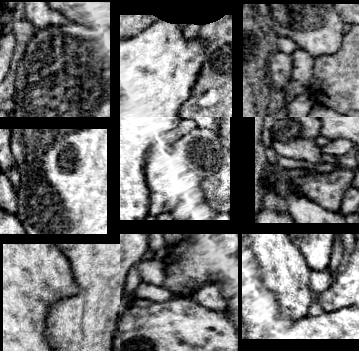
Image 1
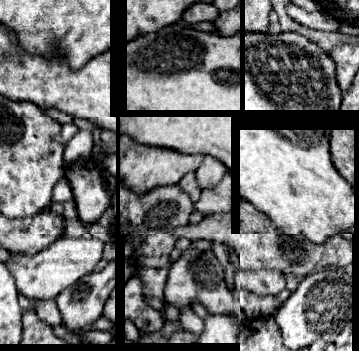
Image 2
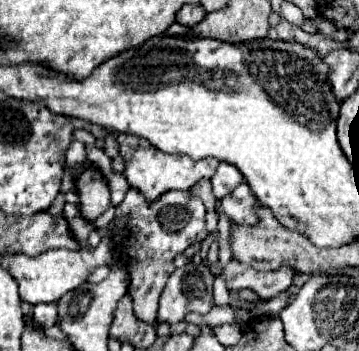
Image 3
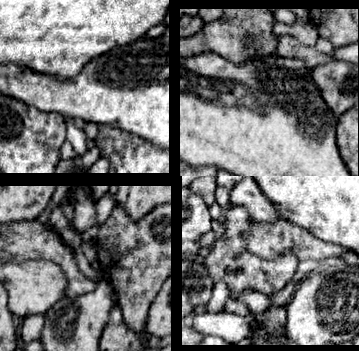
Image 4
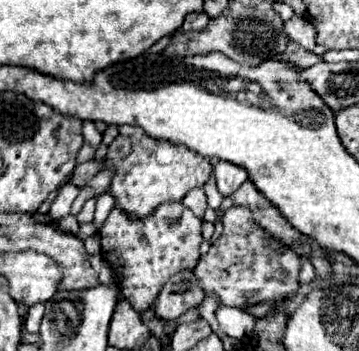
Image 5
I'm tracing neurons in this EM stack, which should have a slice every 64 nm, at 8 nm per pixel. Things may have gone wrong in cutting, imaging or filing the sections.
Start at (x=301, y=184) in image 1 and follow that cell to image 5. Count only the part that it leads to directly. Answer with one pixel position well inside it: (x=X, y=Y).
(x=127, y=333)

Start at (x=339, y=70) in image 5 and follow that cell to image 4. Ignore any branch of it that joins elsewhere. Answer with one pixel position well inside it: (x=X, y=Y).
(x=343, y=85)

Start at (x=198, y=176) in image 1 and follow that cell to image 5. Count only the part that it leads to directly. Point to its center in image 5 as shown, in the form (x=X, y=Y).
(x=145, y=255)

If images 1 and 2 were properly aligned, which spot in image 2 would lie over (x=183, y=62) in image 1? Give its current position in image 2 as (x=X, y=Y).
(x=300, y=214)

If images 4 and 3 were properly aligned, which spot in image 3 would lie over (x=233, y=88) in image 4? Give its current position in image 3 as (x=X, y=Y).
(x=235, y=79)

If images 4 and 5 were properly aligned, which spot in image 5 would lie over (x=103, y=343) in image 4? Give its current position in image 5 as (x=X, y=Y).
(x=114, y=330)

